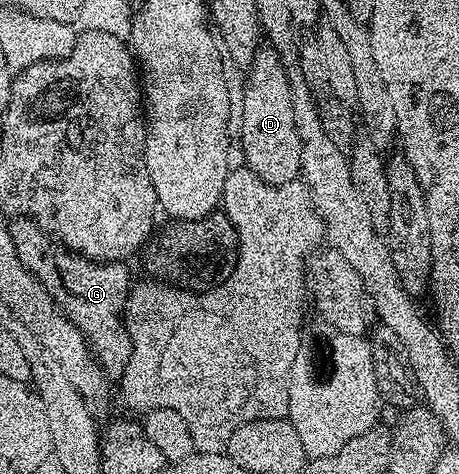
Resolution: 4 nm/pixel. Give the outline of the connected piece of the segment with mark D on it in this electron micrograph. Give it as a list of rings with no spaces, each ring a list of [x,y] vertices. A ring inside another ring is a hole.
[[[269,45],[260,46],[250,67],[245,71],[244,108],[242,110],[241,137],[238,142],[243,146],[242,162],[269,185],[294,183],[300,178],[301,137],[297,137],[297,124],[293,122],[293,97],[287,80],[287,68],[279,59],[279,54]]]

